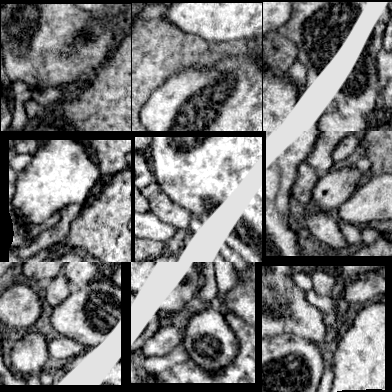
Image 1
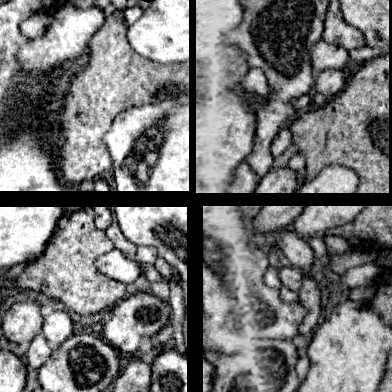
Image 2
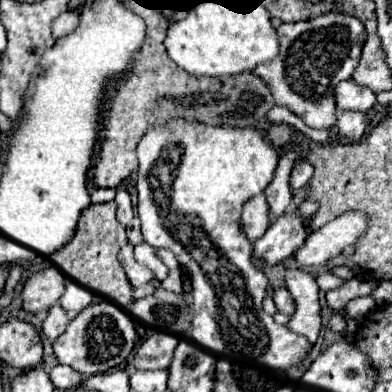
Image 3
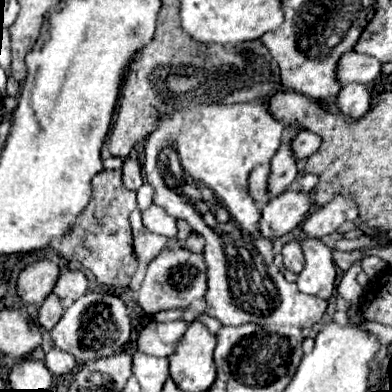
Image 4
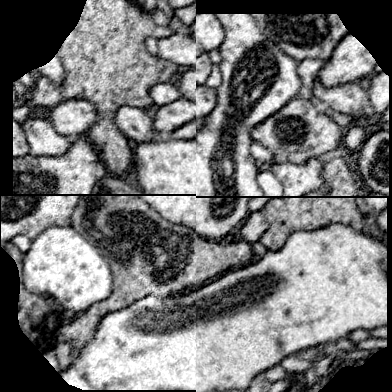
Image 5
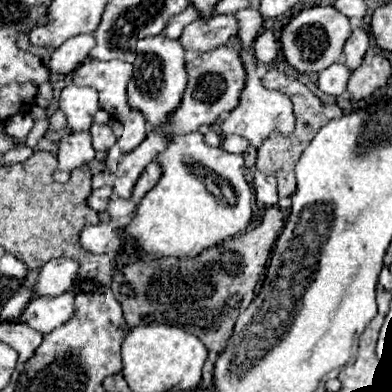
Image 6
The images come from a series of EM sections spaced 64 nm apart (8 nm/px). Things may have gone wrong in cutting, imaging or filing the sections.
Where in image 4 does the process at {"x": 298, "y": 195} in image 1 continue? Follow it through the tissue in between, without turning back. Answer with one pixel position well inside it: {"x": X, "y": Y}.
{"x": 258, "y": 180}

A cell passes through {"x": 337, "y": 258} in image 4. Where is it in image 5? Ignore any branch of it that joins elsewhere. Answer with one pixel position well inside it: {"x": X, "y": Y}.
{"x": 187, "y": 14}

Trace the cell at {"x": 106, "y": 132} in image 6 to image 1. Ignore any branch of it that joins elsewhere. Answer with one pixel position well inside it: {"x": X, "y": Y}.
{"x": 324, "y": 282}

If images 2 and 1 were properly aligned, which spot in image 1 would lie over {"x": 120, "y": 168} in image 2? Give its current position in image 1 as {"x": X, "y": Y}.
{"x": 159, "y": 145}

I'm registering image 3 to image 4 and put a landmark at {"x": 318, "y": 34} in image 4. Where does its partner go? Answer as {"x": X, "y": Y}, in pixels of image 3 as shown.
{"x": 310, "y": 65}

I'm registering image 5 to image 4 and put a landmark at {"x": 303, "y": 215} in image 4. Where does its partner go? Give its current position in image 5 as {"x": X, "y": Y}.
{"x": 181, "y": 71}

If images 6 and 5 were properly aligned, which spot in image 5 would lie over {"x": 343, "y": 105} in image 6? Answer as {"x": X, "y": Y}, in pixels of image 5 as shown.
{"x": 369, "y": 221}

